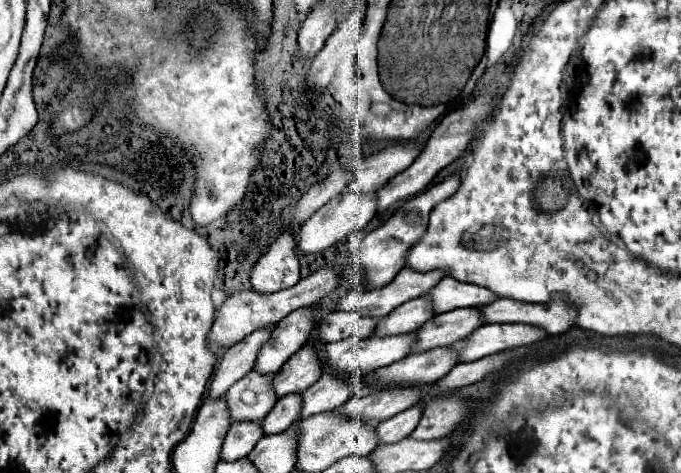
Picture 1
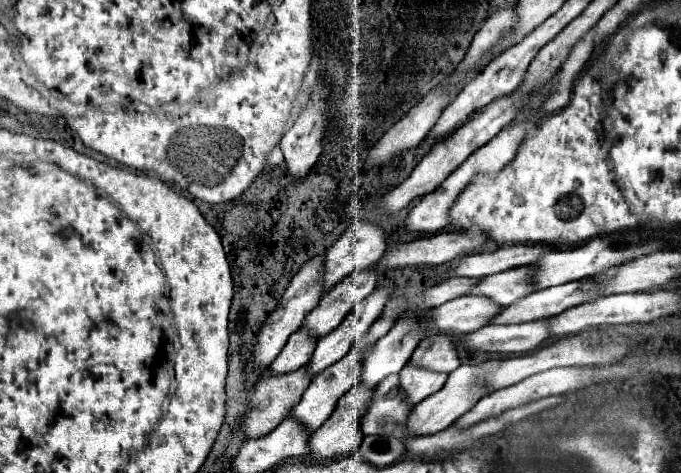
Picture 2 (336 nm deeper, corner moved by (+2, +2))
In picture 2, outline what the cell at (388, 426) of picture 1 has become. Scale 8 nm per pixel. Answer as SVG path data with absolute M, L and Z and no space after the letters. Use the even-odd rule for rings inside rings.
M406 365L400 371L400 387L410 405L416 405L428 395L436 393L444 383L444 373L424 373L424 369L412 369L412 365Z

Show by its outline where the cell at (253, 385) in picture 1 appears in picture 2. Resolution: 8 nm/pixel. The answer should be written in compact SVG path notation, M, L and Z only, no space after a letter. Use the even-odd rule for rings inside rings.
M298 329L296 333L290 335L282 353L270 365L270 371L274 375L296 371L298 367L308 363L308 357L312 357L314 347L316 347L316 341L308 341L308 337L304 337L304 329Z

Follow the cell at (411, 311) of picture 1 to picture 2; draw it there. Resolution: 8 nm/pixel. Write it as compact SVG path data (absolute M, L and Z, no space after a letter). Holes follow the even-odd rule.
M516 267L516 269L508 269L504 273L484 277L480 281L480 285L476 285L472 289L472 295L490 297L498 305L508 307L508 305L524 299L532 291L536 291L536 289L528 289L528 267Z

